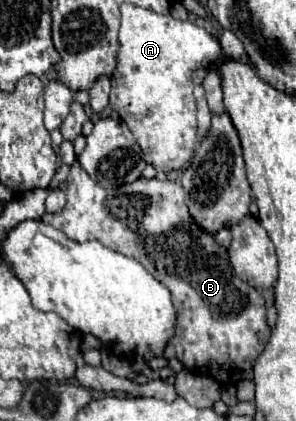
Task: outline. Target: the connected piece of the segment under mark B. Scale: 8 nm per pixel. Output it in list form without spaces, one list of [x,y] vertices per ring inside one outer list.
[[[78,162],[72,164],[66,184],[68,184],[66,190],[68,204],[60,214],[54,214],[52,226],[60,228],[70,240],[74,238],[78,242],[98,240],[104,246],[138,260],[158,282],[162,282],[170,290],[178,316],[176,316],[174,336],[164,348],[164,358],[180,360],[194,374],[208,374],[222,388],[228,388],[240,380],[252,380],[254,360],[264,352],[264,346],[272,334],[272,328],[266,322],[264,298],[258,294],[256,288],[248,286],[234,274],[228,262],[226,248],[220,248],[210,234],[206,234],[200,226],[196,226],[184,204],[182,186],[168,180],[160,182],[156,178],[152,180],[138,178],[134,186],[130,184],[116,188],[116,192],[106,192],[82,170]]]

